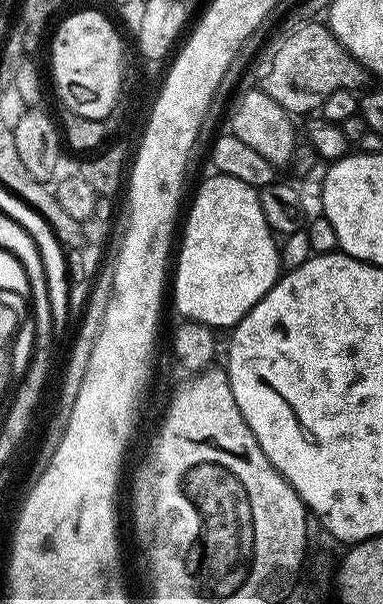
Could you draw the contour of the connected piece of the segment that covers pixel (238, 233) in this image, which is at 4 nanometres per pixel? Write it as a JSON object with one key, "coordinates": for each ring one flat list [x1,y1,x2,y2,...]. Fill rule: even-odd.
{"coordinates":[[218,172,212,173,212,178,207,178,199,186,199,191,195,194,195,203,191,206,191,211,187,214,187,227,183,230,183,243,178,243,179,263,173,266,173,282,175,278,175,306,183,313,182,317,195,322,204,322,212,328,220,328,219,326,234,327,235,323,241,321,250,310,259,303,267,293,274,288,275,283,281,277,281,250,275,241,276,235,270,226,267,225,265,216,261,212,261,204,259,203,259,190,256,187,245,184,241,180,237,180,228,174]]}

